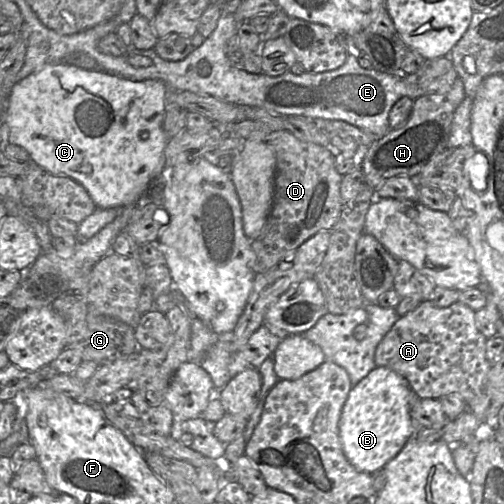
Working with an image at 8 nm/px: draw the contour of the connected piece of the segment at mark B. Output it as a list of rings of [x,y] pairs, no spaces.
[[[376,367],[352,386],[343,405],[339,434],[348,461],[359,471],[374,473],[404,447],[413,436],[407,380],[387,367]]]

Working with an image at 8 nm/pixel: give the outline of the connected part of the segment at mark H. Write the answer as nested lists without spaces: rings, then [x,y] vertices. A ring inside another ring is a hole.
[[[458,77],[447,92],[427,94],[415,99],[403,126],[390,129],[359,154],[359,167],[365,183],[377,191],[391,177],[416,178],[430,161],[447,148],[453,114],[465,96],[464,84]]]

